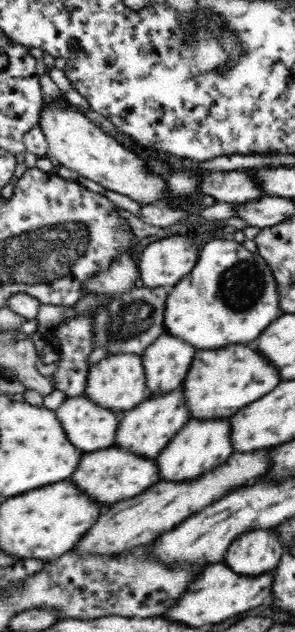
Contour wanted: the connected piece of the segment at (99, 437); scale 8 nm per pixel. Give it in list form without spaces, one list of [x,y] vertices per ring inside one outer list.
[[[83,394],[66,398],[55,413],[78,450],[96,452],[115,445],[120,414],[94,404]]]

